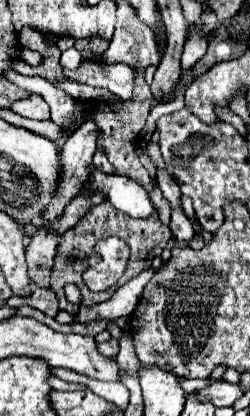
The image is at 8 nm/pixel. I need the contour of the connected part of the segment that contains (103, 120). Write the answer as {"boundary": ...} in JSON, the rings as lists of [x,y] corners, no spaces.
{"boundary":[[[135,68],[135,92],[131,96],[131,100],[107,100],[99,98],[99,100],[89,100],[85,102],[83,110],[77,112],[73,124],[67,128],[67,132],[73,132],[81,122],[93,120],[97,124],[97,148],[101,148],[107,156],[107,160],[115,166],[115,174],[125,174],[131,180],[135,180],[137,184],[141,184],[143,188],[147,188],[147,192],[151,192],[155,188],[155,178],[149,176],[149,172],[143,168],[143,164],[139,162],[139,156],[135,152],[135,142],[139,140],[139,132],[145,128],[145,120],[149,116],[151,110],[151,88],[145,82],[145,68]]]}

